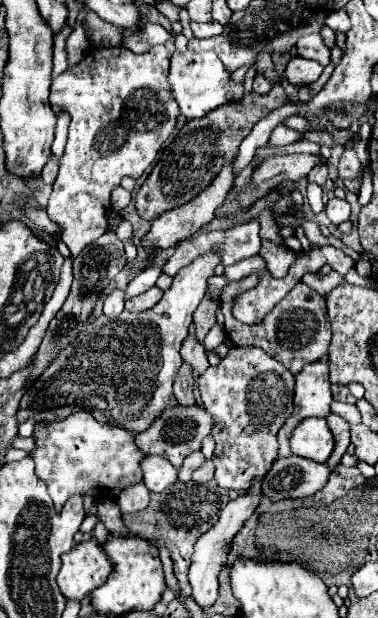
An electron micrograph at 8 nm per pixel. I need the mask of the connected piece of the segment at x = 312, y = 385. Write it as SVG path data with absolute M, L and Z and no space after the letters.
M324 356L324 360L316 360L316 364L306 364L300 370L300 374L294 376L294 380L296 380L294 412L278 432L280 458L292 454L288 446L288 436L292 434L292 430L300 420L310 416L326 418L330 414L332 394L330 394L330 380L328 380L328 356Z

